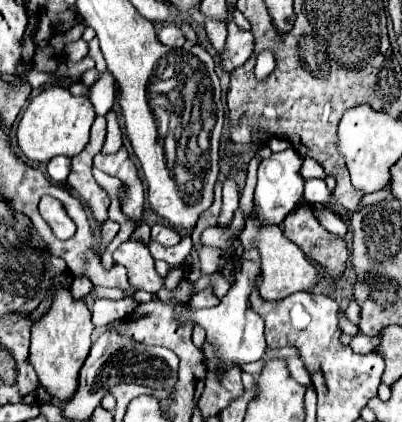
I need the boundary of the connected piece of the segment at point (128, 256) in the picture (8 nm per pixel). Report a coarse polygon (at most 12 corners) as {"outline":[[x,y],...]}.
{"outline":[[124,242],[112,255],[132,288],[158,292],[164,278],[148,248]]}

